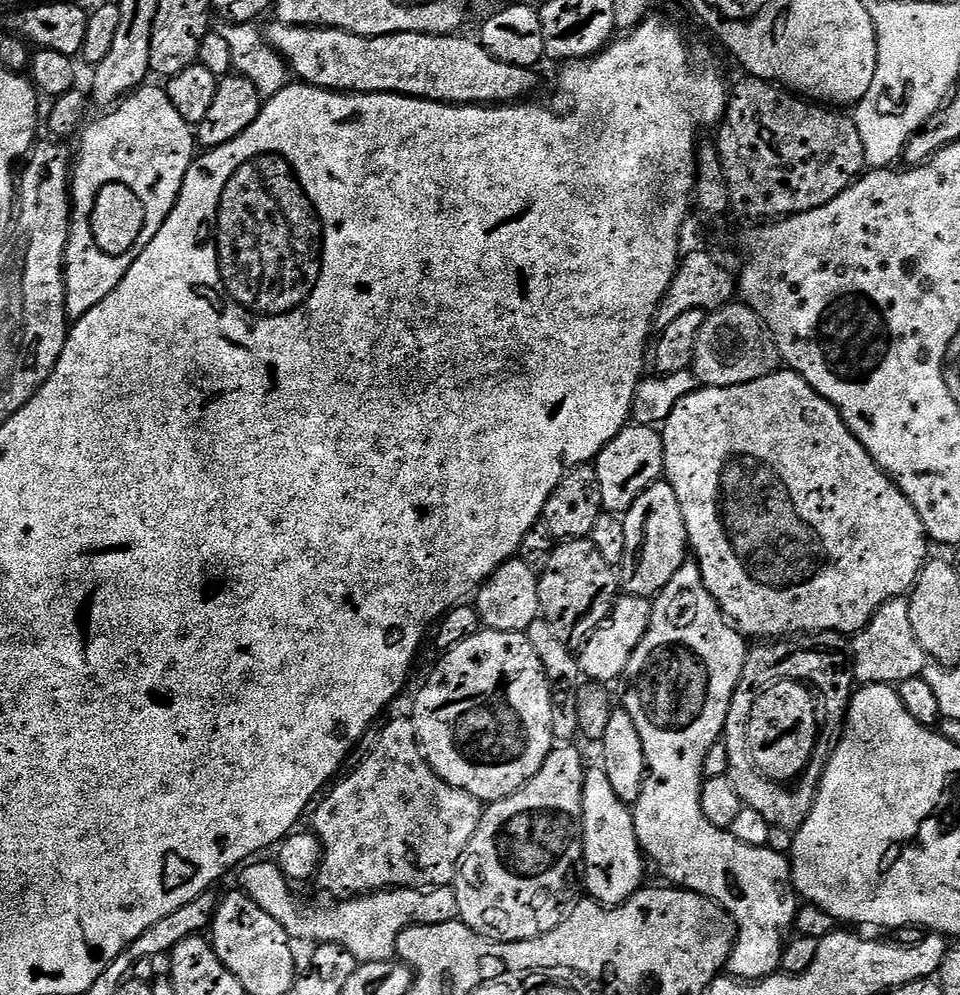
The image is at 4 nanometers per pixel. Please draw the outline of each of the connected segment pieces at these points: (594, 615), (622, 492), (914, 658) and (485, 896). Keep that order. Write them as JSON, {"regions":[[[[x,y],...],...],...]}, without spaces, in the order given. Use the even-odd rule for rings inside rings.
{"regions":[[[[591,539],[566,540],[557,543],[550,554],[550,562],[539,573],[540,614],[558,642],[569,646],[583,645],[584,641],[607,620],[612,607],[622,592],[617,569],[593,546]]],[[[629,422],[598,453],[594,461],[598,474],[598,490],[602,490],[604,511],[623,514],[634,506],[638,494],[646,490],[664,475],[664,437],[656,426],[640,425]]],[[[896,597],[886,602],[874,618],[851,639],[853,677],[857,683],[895,685],[908,679],[921,677],[928,659],[910,621],[907,597]]],[[[576,746],[553,747],[552,752],[546,758],[546,762],[542,762],[542,770],[538,770],[538,774],[534,774],[534,778],[530,778],[530,782],[526,782],[526,786],[522,786],[517,792],[510,794],[506,798],[491,801],[491,803],[481,811],[478,830],[474,830],[474,838],[470,838],[470,842],[464,847],[460,865],[456,868],[456,878],[454,881],[454,891],[456,901],[458,902],[458,916],[466,926],[470,926],[478,935],[485,936],[488,940],[512,944],[516,940],[538,938],[542,934],[546,934],[550,930],[557,928],[572,910],[574,903],[572,883],[574,883],[575,880],[577,883],[578,869],[581,867],[584,859],[582,786],[584,785],[584,774],[586,771],[583,754],[580,753],[578,749],[572,747]]]]}

